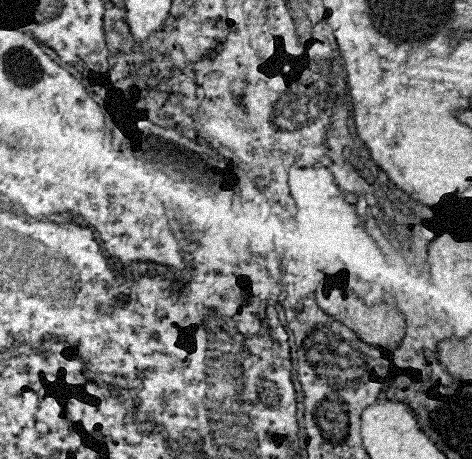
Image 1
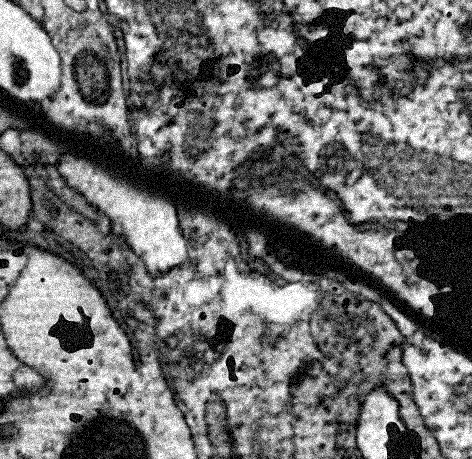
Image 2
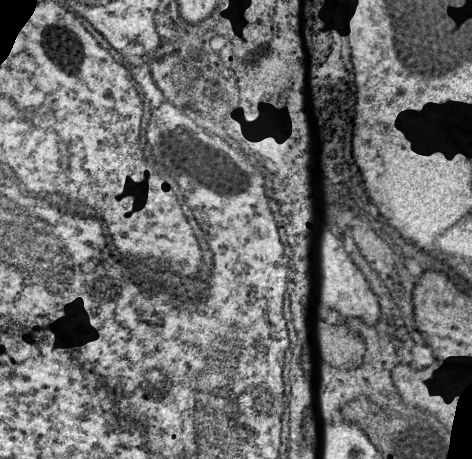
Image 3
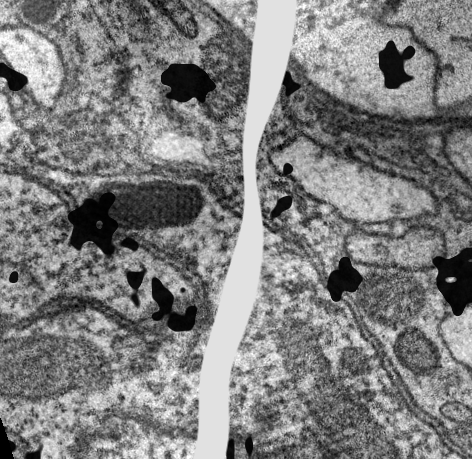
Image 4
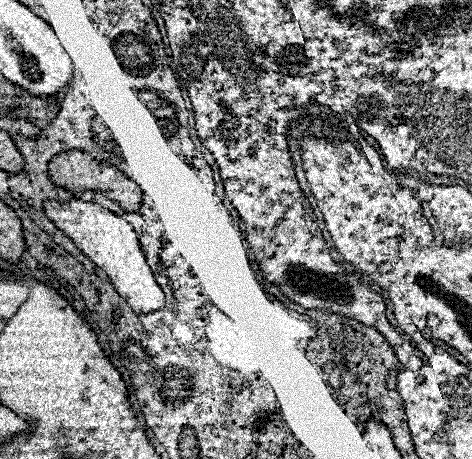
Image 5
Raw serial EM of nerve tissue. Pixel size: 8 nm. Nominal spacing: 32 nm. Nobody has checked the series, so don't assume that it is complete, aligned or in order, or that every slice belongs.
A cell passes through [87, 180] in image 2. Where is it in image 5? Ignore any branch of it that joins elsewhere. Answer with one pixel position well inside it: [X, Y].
[109, 243]

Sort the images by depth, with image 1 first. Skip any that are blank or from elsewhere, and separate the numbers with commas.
1, 4, 3, 2, 5

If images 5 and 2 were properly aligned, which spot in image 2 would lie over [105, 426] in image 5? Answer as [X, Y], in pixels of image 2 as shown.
[140, 384]

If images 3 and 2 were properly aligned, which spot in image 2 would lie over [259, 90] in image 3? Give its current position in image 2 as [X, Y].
[292, 339]

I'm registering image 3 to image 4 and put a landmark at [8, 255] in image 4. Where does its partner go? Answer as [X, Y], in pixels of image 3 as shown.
[62, 128]

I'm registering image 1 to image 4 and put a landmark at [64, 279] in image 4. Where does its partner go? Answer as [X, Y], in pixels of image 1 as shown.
[84, 201]

